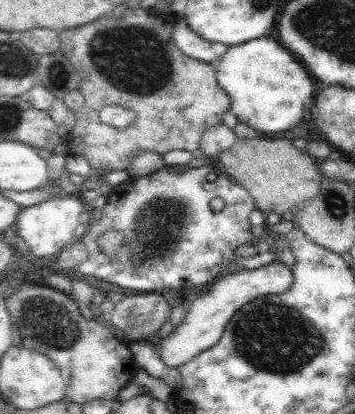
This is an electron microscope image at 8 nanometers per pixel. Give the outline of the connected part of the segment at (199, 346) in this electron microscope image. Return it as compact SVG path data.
M279 259L258 269L225 272L207 293L191 301L185 317L174 325L167 337L160 339L156 345L158 357L164 362L164 366L178 369L201 351L216 345L216 342L220 341L230 317L244 303L262 295L284 293L292 285L292 281L294 281L294 276L292 276L290 266L282 264Z

